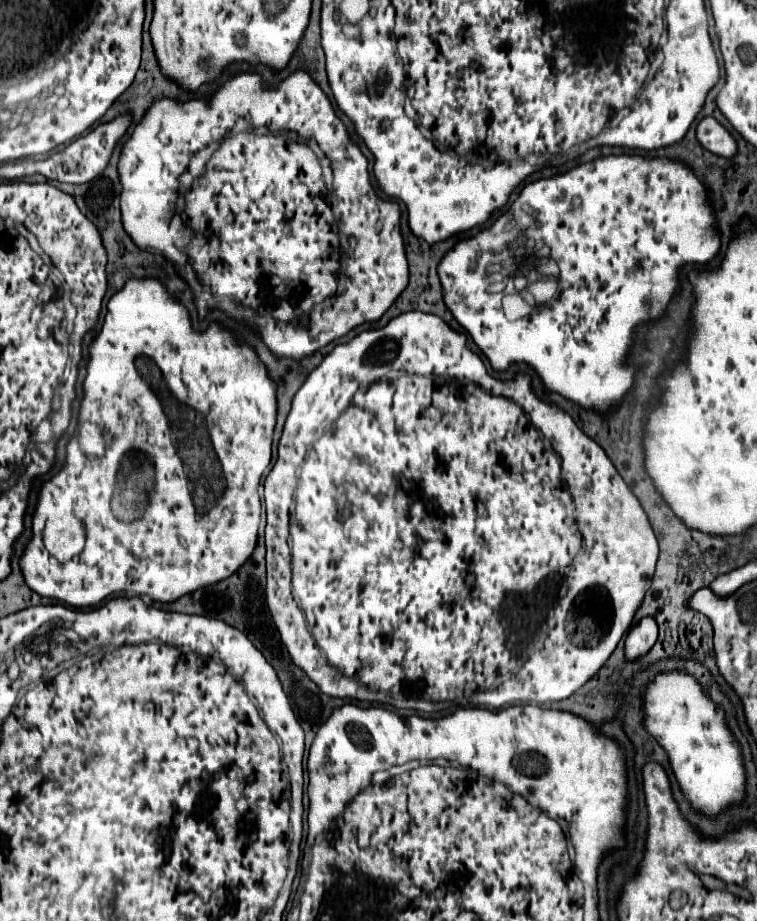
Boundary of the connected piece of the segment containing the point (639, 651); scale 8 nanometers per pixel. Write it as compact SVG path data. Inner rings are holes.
M641 618L625 638L625 654L629 660L643 656L651 650L657 640L657 624L653 618Z

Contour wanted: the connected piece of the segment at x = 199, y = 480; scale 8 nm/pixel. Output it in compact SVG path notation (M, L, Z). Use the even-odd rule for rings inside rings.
M131 278L131 280L125 282L123 290L117 292L107 302L103 328L101 328L99 336L93 340L93 344L89 346L89 354L91 354L91 358L89 358L89 364L87 364L87 378L85 378L85 384L83 384L85 398L83 398L83 406L81 406L81 413L79 413L78 417L78 427L82 421L99 424L105 430L105 438L107 438L106 452L101 458L99 456L85 456L81 452L81 448L79 448L76 431L71 437L69 446L67 446L67 464L65 464L65 468L59 474L55 474L53 480L45 482L43 488L59 488L59 490L63 490L63 488L79 488L79 482L81 482L81 488L83 488L83 484L87 482L87 488L91 492L97 490L97 492L103 494L103 498L101 498L103 504L105 504L105 498L107 498L109 512L117 520L121 520L121 524L113 524L113 520L109 520L109 524L97 524L97 528L93 528L93 532L89 532L89 548L85 548L87 532L85 532L85 526L79 520L79 516L71 516L71 512L69 512L69 508L65 508L65 504L57 504L57 508L55 506L43 508L45 500L41 500L37 510L35 510L35 516L33 516L33 540L27 546L27 550L25 550L25 554L21 556L21 562L19 562L29 588L33 588L41 596L57 598L57 600L67 602L71 606L83 608L83 606L95 606L95 604L99 604L101 600L105 600L107 596L111 596L115 592L135 592L139 596L143 596L143 594L151 596L155 602L173 602L183 594L189 594L189 592L193 592L197 588L209 586L209 584L213 584L213 582L217 582L221 578L231 576L251 556L251 552L253 552L253 548L257 544L257 528L259 528L261 520L261 498L257 490L259 490L261 484L263 470L271 462L271 436L273 436L273 428L275 428L277 400L275 400L273 382L267 376L265 366L261 364L261 360L257 358L257 354L249 346L237 346L235 338L231 336L231 332L219 328L217 324L211 324L207 328L207 332L195 332L191 328L191 320L189 320L187 310L179 302L175 302L167 294L165 286L159 284L159 280L155 280L155 278L143 278L143 280ZM163 390L177 390L177 395L172 392L176 400L175 404L169 404L169 412L165 412L165 406L163 406L163 398L161 398ZM46 522L48 522L48 525L57 522L57 527L46 527Z

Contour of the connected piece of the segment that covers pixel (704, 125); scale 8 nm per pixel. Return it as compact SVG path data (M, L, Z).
M709 116L697 124L697 140L703 144L703 148L717 156L731 158L737 152L737 144L731 134L715 118Z

